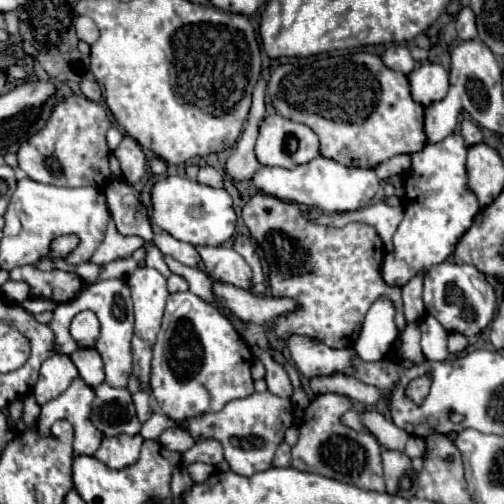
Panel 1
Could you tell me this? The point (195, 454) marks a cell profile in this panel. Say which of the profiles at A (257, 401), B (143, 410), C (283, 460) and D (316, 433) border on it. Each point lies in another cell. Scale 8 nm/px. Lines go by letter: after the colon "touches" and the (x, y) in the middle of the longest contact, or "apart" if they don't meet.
A: touches (216, 441)
B: apart
C: apart
D: apart

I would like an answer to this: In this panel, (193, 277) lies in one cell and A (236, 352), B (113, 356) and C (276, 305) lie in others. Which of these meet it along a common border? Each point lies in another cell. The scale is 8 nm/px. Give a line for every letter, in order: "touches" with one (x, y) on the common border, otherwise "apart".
A: touches (198, 296)
B: apart
C: touches (212, 291)

